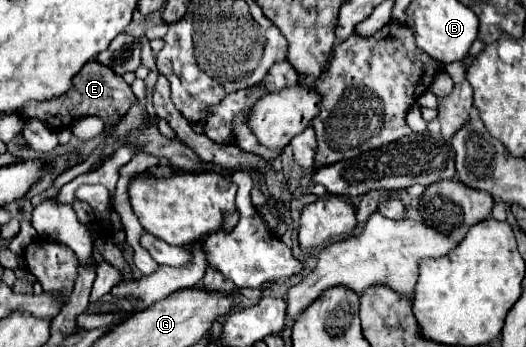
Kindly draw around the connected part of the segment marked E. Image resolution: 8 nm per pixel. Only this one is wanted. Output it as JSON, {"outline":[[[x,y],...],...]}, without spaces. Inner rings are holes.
{"outline":[[[95,59],[85,63],[83,69],[73,77],[71,89],[57,99],[51,101],[29,101],[21,107],[21,117],[23,119],[45,119],[49,129],[53,131],[61,131],[65,127],[71,127],[75,121],[95,115],[99,119],[103,119],[105,127],[111,131],[121,117],[125,117],[129,113],[129,109],[137,103],[137,97],[133,95],[131,87],[123,81],[123,77],[117,77],[117,73],[113,73],[113,69],[107,69],[105,65],[97,63]]]}

